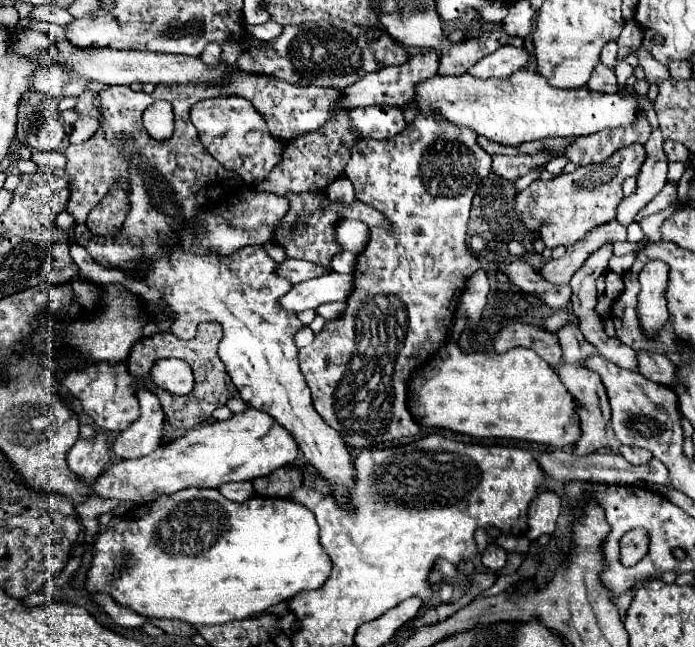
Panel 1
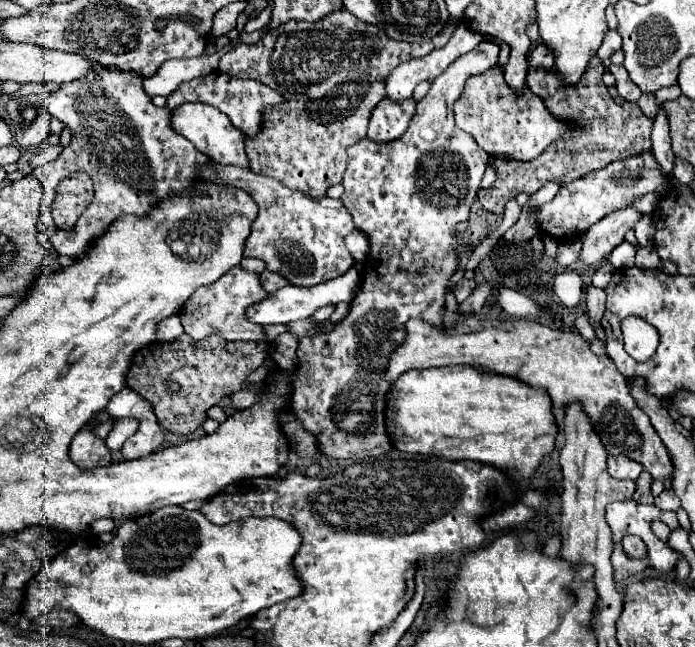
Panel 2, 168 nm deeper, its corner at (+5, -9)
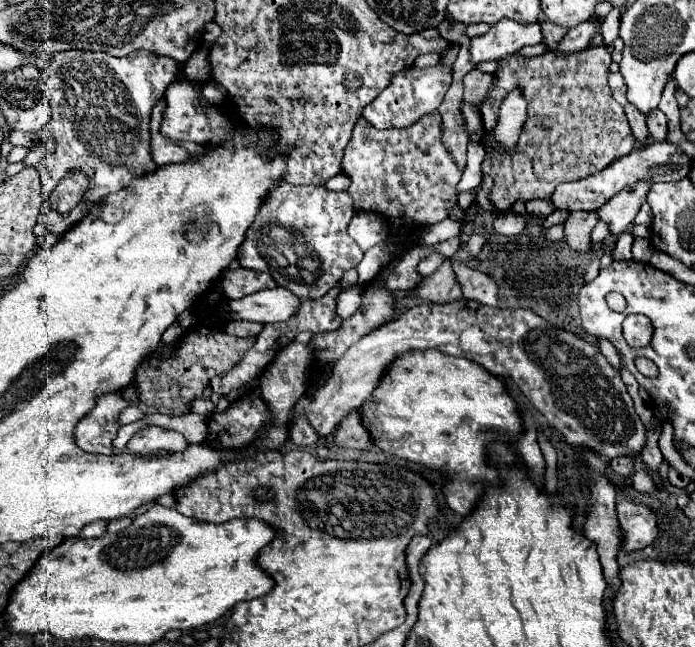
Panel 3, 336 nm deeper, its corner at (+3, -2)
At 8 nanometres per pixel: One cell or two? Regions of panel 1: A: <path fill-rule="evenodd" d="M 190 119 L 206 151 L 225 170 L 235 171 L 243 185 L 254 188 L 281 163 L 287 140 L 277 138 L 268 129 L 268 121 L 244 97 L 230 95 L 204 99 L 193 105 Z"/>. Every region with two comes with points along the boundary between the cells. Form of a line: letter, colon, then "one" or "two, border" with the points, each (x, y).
A: one

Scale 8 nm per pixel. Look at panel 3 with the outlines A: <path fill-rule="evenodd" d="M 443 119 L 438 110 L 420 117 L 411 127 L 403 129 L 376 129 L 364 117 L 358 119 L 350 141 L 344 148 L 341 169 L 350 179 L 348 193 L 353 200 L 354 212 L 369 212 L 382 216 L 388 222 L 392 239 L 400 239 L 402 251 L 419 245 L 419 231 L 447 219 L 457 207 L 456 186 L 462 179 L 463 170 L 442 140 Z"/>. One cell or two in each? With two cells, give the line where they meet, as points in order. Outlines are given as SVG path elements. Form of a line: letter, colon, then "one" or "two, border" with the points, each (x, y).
A: one

